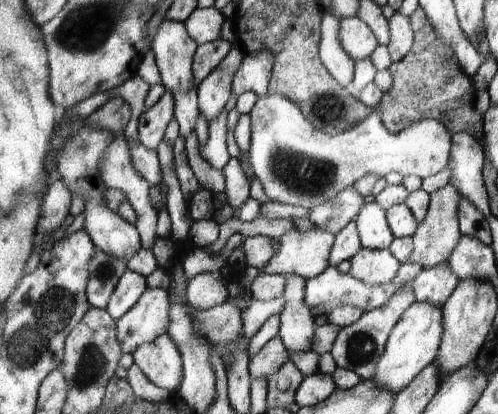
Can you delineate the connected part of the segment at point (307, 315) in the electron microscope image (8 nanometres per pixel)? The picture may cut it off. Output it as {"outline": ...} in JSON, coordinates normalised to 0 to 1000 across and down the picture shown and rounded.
{"outline":[[[598,662],[570,667],[570,744],[560,761],[558,814],[576,850],[616,850],[627,843],[633,773],[610,729],[614,676]]]}

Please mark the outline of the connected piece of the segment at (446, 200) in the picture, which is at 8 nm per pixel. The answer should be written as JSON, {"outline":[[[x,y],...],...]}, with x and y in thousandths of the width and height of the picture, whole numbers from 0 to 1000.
{"outline":[[[906,442],[863,469],[855,522],[843,541],[837,541],[833,565],[825,572],[829,577],[827,614],[809,638],[839,638],[847,650],[855,650],[900,635],[916,589],[922,587],[924,570],[930,568],[922,551],[924,478],[928,478],[924,459],[912,454],[912,444]]]}

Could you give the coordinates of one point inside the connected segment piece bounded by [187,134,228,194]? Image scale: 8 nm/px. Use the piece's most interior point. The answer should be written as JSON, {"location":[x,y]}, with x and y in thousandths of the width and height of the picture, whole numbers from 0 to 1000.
{"location":[430,432]}

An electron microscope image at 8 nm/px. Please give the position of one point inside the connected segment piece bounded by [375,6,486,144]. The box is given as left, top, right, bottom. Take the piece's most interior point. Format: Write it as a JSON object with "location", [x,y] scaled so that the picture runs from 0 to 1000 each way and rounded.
{"location":[873,208]}

